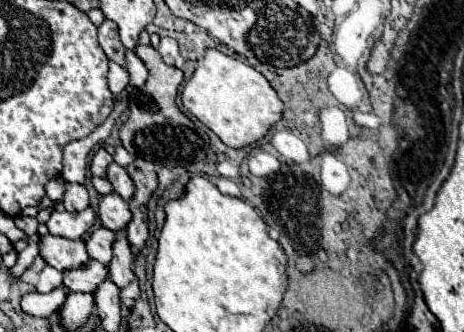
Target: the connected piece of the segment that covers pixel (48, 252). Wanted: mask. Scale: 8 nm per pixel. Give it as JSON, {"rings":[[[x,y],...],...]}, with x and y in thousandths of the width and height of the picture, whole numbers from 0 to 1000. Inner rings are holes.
{"rings":[[[80,711],[84,729],[84,771],[114,807],[140,819],[153,807],[170,807],[183,795],[188,759],[183,735],[166,723],[144,723],[144,717],[123,717],[123,711]]]}

